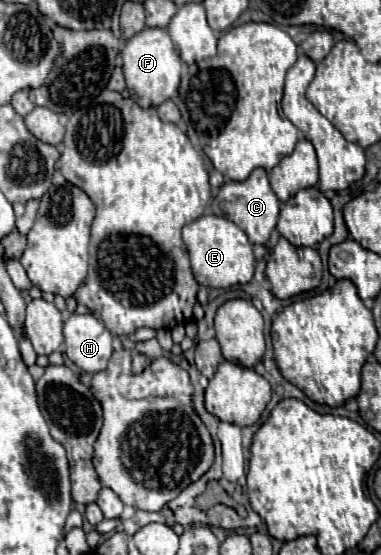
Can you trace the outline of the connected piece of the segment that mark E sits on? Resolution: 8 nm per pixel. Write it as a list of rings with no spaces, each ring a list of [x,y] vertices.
[[[204,215],[182,229],[182,239],[190,255],[192,273],[202,287],[228,289],[238,283],[244,285],[252,279],[254,263],[256,263],[252,255],[252,243],[248,241],[246,233],[238,225],[234,225],[230,219]]]

